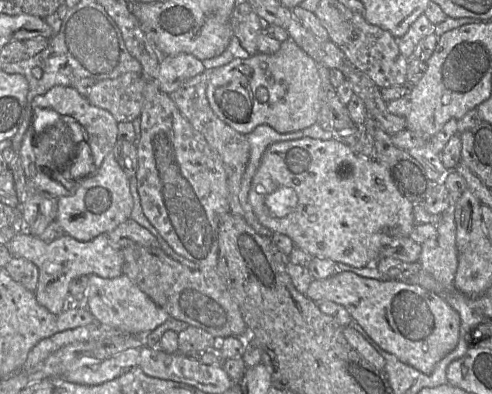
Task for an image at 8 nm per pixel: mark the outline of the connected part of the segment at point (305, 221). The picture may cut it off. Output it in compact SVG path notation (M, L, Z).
M301 138L297 140L280 141L271 144L263 154L260 165L253 177L249 191L249 202L259 222L272 232L288 236L294 246L313 257L329 258L334 262L341 262L356 268L375 265L385 247L391 247L390 243L399 238L410 236L416 225L414 219L414 204L404 197L395 186L388 169L374 158L364 158L356 154L347 144L340 139L319 140Z

